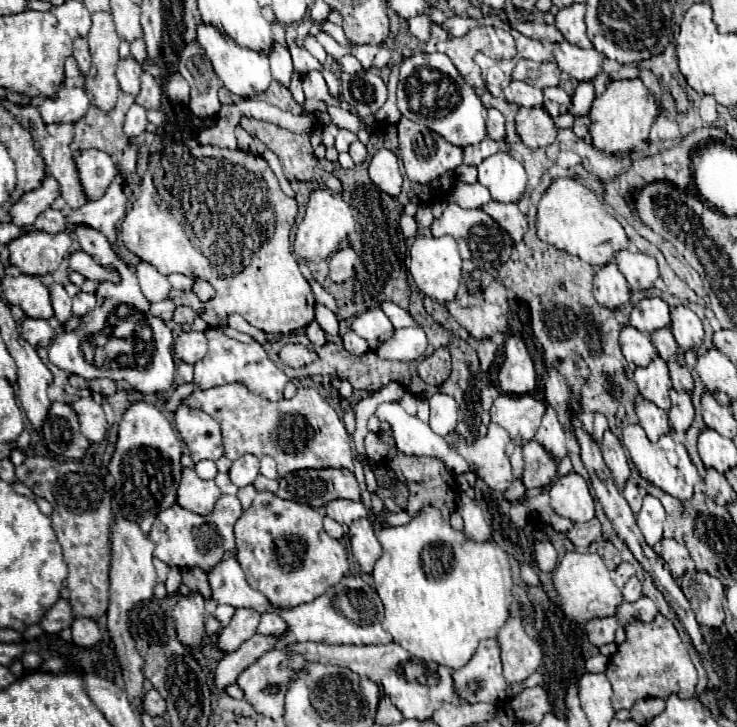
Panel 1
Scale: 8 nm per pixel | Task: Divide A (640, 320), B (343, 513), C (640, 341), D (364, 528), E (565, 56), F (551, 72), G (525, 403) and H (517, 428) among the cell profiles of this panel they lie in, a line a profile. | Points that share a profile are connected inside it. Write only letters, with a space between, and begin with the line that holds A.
A
B
C
D
E
F
G H

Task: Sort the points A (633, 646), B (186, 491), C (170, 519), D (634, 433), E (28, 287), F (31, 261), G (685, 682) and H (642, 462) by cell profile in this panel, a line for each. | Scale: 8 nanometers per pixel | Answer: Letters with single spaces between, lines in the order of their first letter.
A G
B
C
D H
E
F

